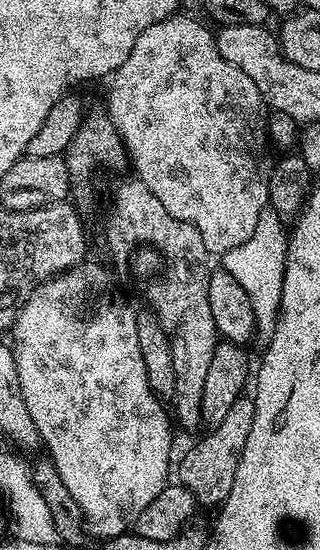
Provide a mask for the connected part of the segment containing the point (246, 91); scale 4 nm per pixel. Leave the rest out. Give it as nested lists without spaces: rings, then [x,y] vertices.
[[[174,16],[167,20],[159,20],[159,24],[151,24],[139,40],[135,40],[135,48],[131,48],[131,56],[123,60],[123,64],[108,79],[109,107],[107,113],[109,119],[115,124],[115,128],[121,137],[121,143],[125,146],[128,161],[133,162],[132,173],[141,179],[151,192],[155,192],[159,204],[171,212],[179,220],[191,224],[203,236],[203,244],[209,250],[210,255],[220,256],[227,253],[231,248],[239,248],[243,240],[251,240],[251,232],[255,232],[255,224],[259,224],[259,216],[267,209],[269,204],[269,167],[265,162],[265,146],[267,147],[267,107],[261,101],[259,88],[251,81],[251,76],[243,76],[239,68],[227,64],[223,56],[219,56],[217,39],[214,31],[208,30],[201,22],[193,18],[181,18]]]

